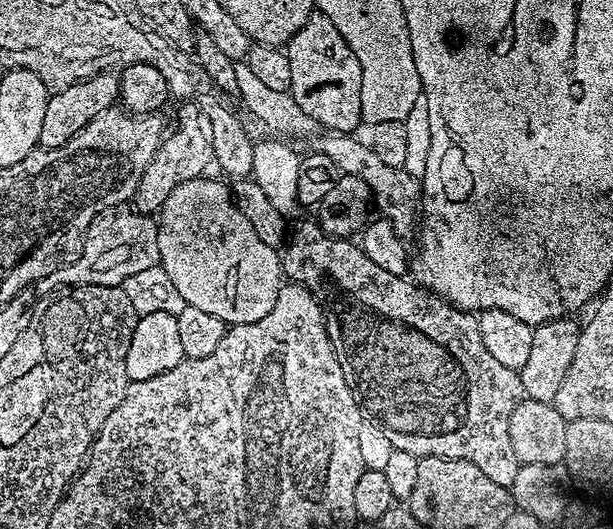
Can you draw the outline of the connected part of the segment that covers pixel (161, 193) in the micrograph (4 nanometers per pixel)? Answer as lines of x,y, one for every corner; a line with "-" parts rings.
196,103
181,105
184,106
181,107
180,114
176,117
176,130
173,133
171,130
165,136
164,142
152,153
150,167
146,167
140,186
136,188
134,208
138,213
159,214
166,199
179,184
195,177
205,176
209,172
208,165
213,164
214,138
210,119
206,119
206,111
202,111

